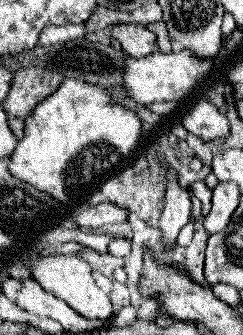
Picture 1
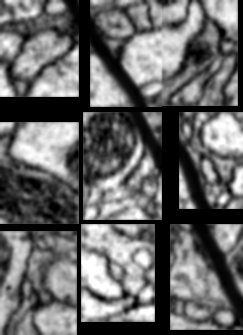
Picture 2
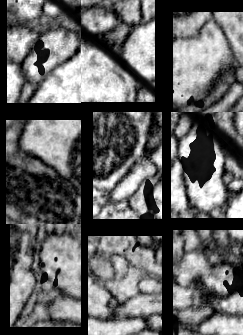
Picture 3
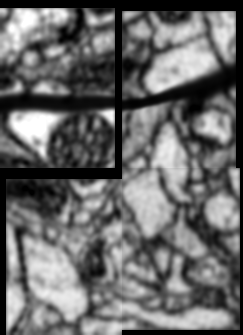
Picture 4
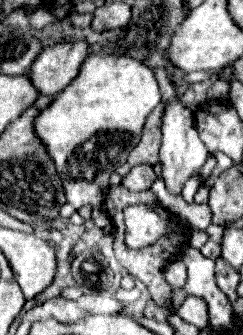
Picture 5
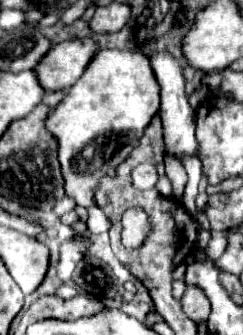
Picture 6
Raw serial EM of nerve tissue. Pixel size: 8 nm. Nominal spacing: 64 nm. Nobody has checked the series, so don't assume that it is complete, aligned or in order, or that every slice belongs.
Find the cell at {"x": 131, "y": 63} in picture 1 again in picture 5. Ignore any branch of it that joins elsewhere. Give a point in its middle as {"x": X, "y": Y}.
{"x": 207, "y": 40}

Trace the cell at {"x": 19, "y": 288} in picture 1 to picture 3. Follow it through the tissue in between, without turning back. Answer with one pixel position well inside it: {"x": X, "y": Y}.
{"x": 96, "y": 332}

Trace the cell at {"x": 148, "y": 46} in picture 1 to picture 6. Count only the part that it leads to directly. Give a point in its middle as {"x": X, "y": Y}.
{"x": 110, "y": 19}

